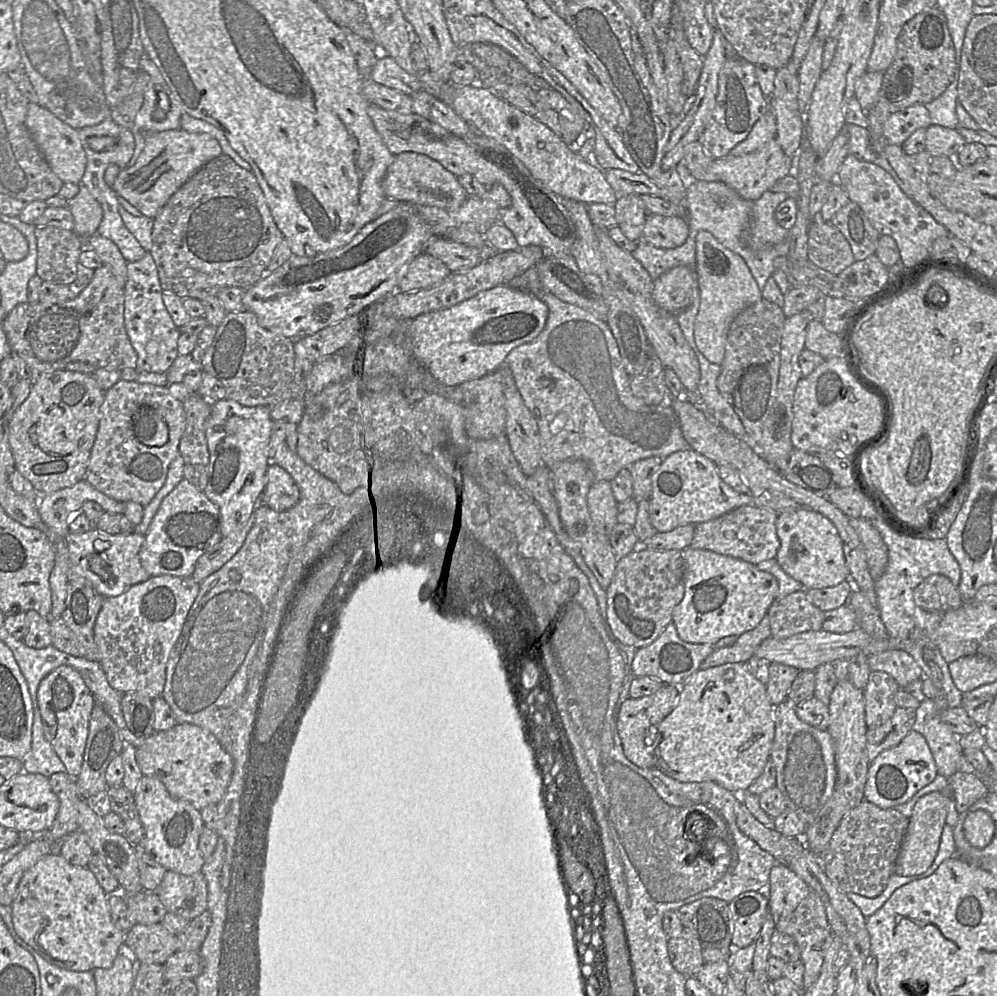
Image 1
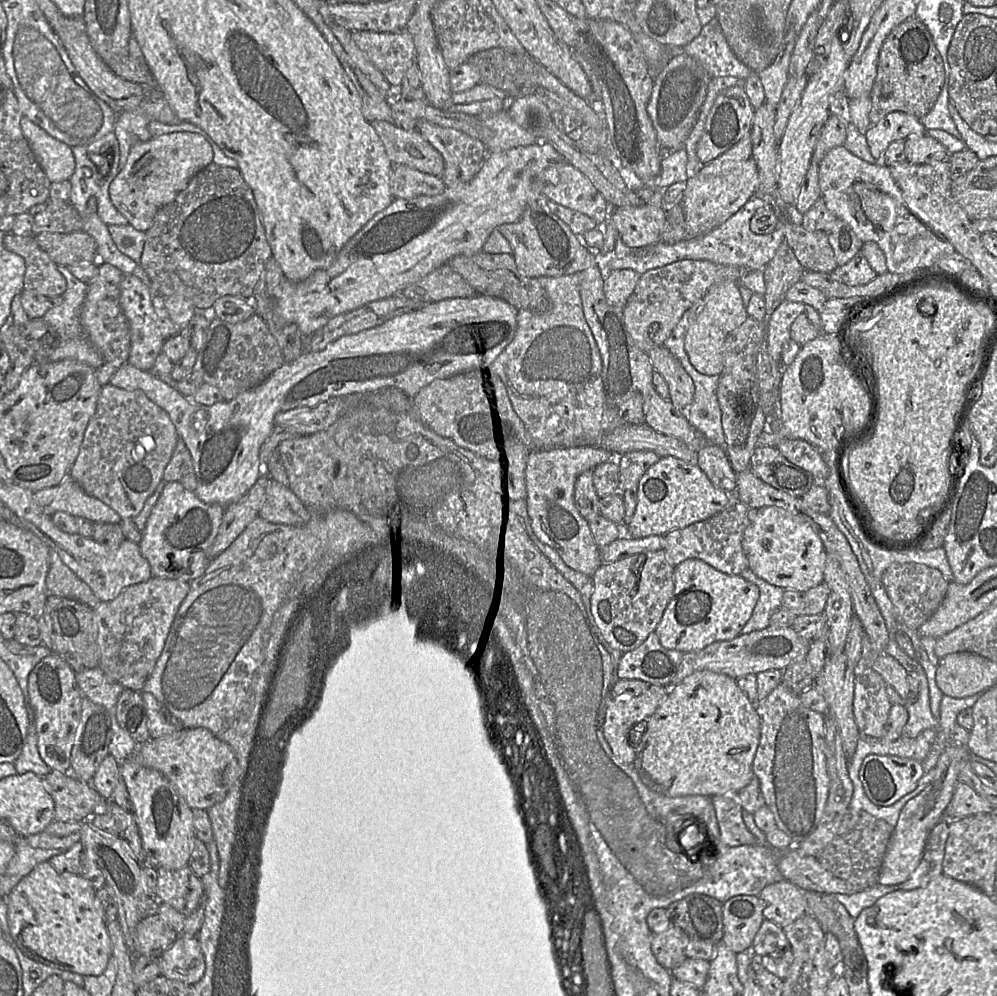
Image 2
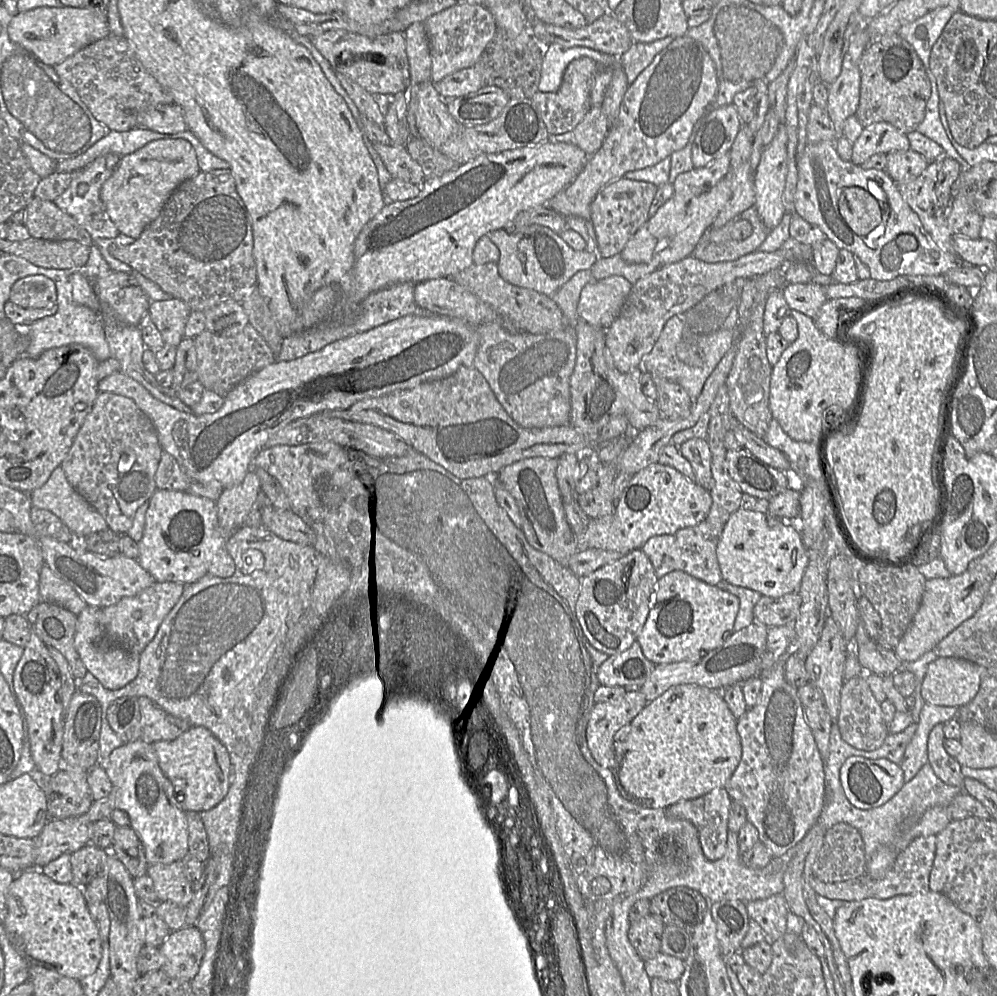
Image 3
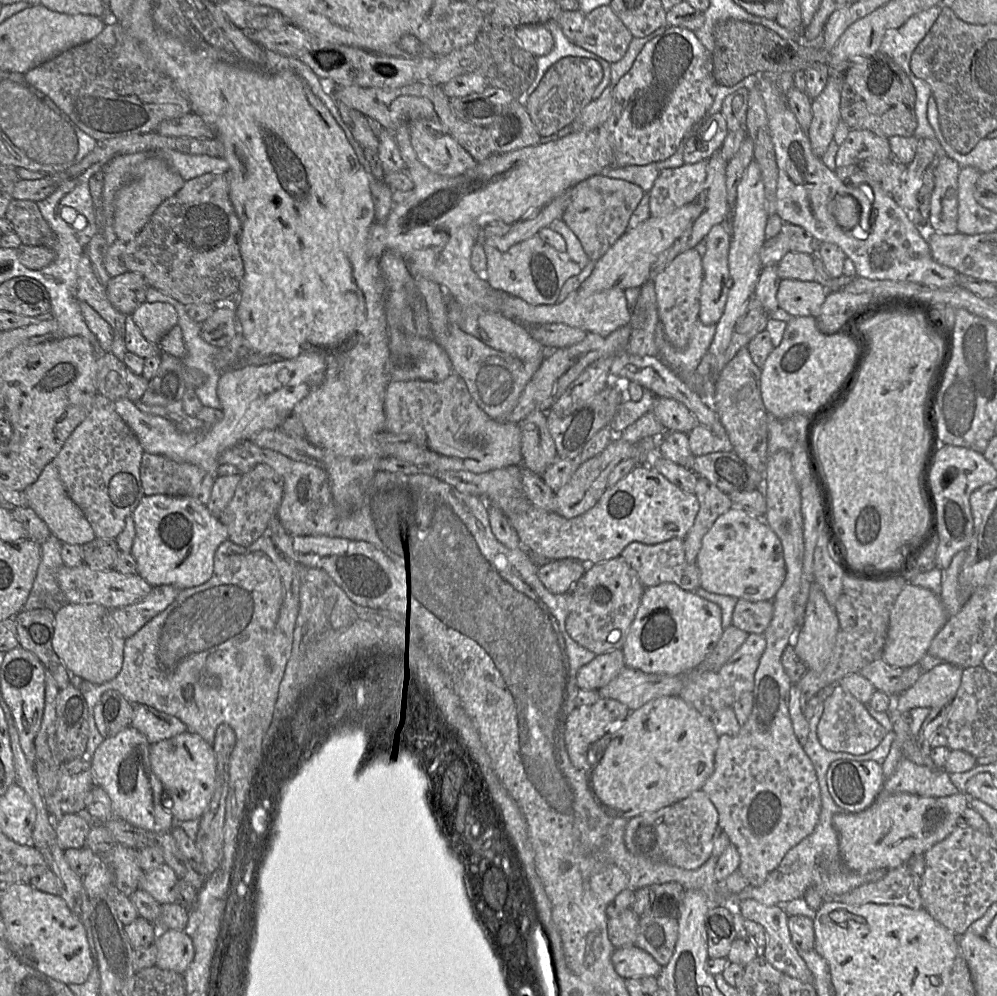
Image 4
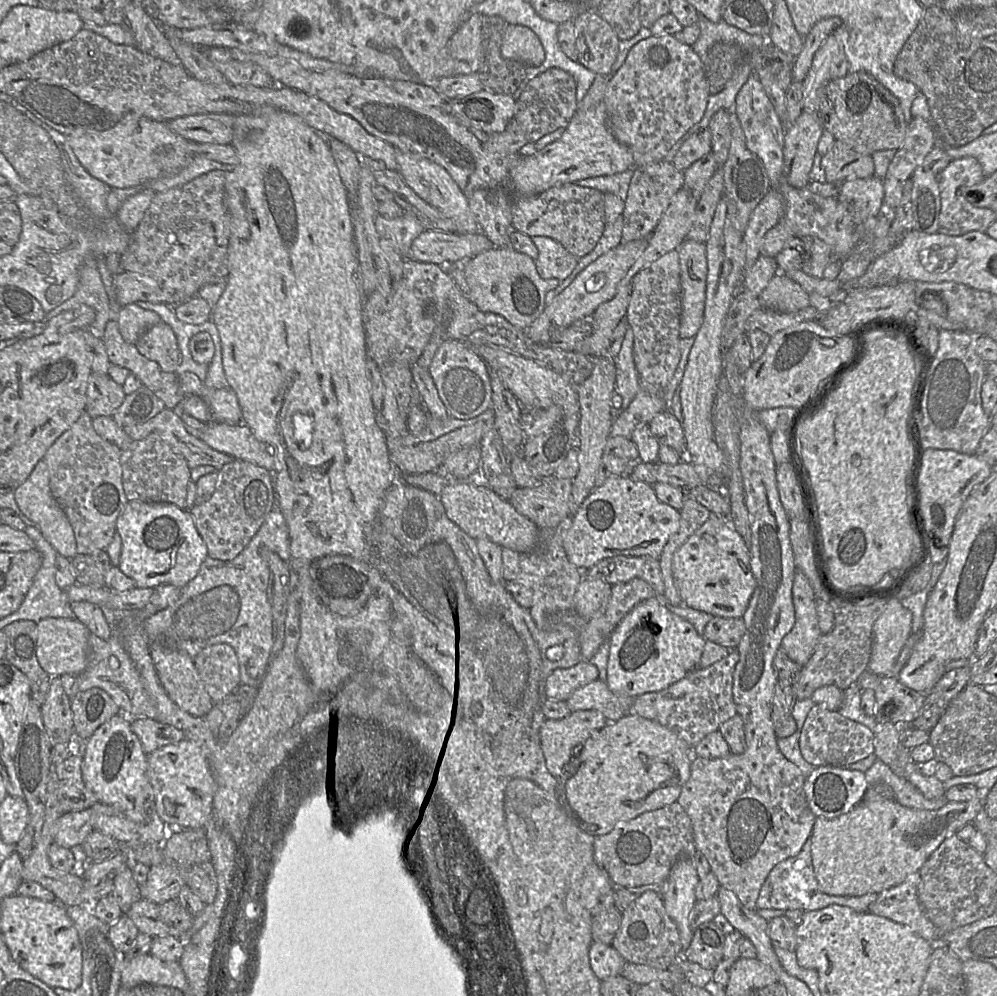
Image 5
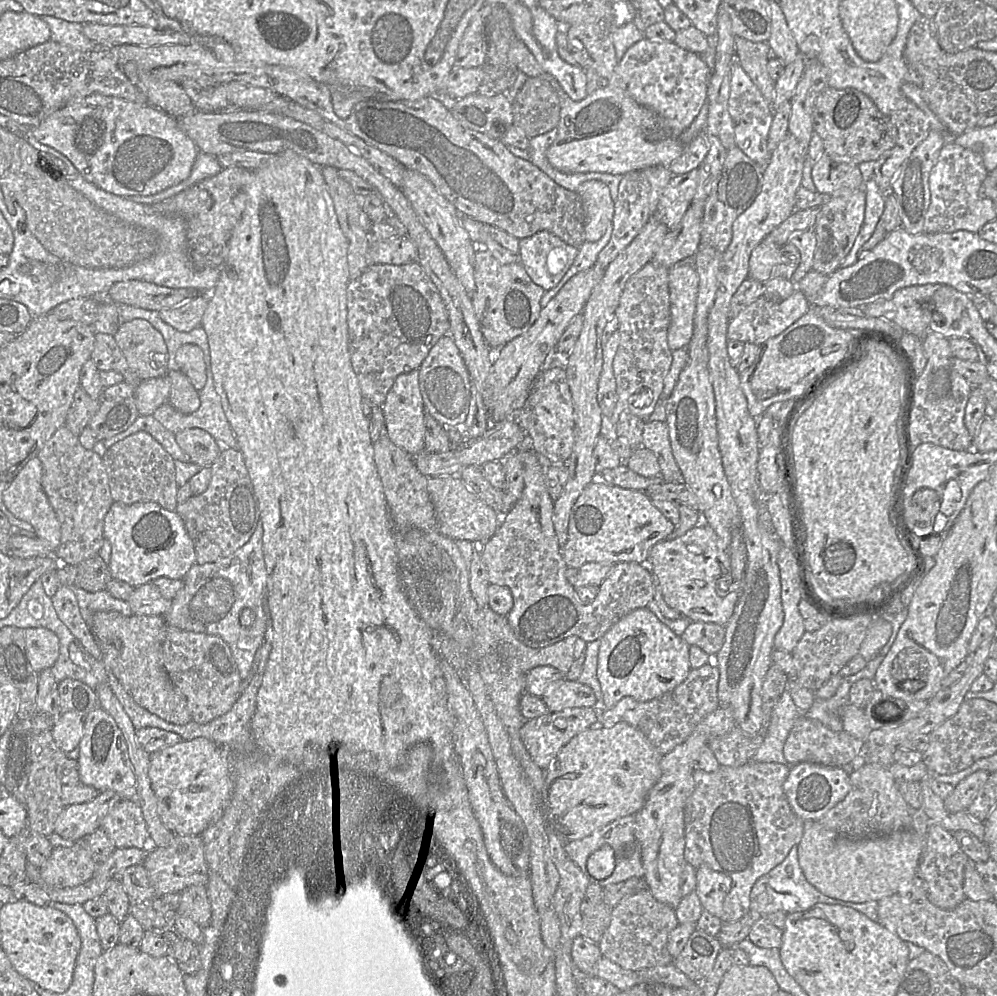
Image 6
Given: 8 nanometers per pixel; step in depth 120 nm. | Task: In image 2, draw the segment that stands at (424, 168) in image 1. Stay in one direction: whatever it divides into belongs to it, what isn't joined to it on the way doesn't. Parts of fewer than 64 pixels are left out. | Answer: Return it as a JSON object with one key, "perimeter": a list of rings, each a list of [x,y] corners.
{"perimeter":[[[395,165],[390,177],[390,188],[394,199],[436,196],[446,187],[440,176],[423,173],[406,165]]]}

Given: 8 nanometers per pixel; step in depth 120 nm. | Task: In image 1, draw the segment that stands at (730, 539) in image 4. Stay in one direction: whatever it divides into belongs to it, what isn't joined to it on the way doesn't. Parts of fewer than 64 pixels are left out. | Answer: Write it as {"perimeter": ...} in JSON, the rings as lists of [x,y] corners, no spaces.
{"perimeter":[[[807,508],[778,513],[776,531],[780,547],[775,557],[782,570],[799,581],[804,589],[821,589],[849,580],[842,540],[834,524]]]}

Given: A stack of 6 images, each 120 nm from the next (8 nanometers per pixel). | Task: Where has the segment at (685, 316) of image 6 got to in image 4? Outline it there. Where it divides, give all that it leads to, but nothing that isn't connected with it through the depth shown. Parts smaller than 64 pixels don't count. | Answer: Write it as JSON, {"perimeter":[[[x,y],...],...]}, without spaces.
{"perimeter":[[[724,221],[714,226],[703,240],[706,250],[701,256],[704,280],[699,319],[705,325],[716,324],[722,317],[733,284],[728,267],[731,237],[730,223]]]}

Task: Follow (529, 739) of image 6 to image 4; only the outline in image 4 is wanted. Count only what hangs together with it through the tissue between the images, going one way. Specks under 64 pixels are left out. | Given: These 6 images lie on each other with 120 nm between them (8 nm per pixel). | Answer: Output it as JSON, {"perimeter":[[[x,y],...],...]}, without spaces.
{"perimeter":[[[600,698],[591,705],[576,707],[565,722],[565,745],[574,766],[584,771],[594,767],[588,762],[589,747],[607,733],[614,732],[630,713],[630,709],[625,704],[610,698]]]}

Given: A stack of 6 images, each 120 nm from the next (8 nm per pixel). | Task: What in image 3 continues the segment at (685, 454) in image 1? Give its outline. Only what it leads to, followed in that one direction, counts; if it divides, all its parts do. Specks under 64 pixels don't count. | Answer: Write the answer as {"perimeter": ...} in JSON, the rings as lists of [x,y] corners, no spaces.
{"perimeter":[[[656,462],[650,464],[649,466],[645,467],[644,469],[632,475],[628,480],[627,484],[625,485],[625,488],[623,489],[622,493],[619,495],[617,499],[615,499],[615,492],[614,492],[614,509],[612,513],[601,518],[590,519],[584,533],[581,535],[577,535],[578,548],[579,550],[584,550],[587,548],[595,548],[601,550],[617,551],[623,554],[627,554],[632,550],[641,548],[650,538],[654,536],[674,534],[681,529],[693,527],[705,521],[711,509],[711,505],[712,505],[712,497],[709,490],[705,489],[695,481],[689,480],[675,468]]]}

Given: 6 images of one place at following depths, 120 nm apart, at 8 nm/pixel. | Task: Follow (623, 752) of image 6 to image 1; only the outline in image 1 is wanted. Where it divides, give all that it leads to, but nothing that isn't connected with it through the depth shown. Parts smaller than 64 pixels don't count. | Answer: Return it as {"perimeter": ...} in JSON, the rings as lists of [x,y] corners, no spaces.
{"perimeter":[[[736,662],[723,664],[711,668],[699,669],[688,680],[680,685],[680,696],[673,711],[668,714],[657,726],[661,739],[655,748],[655,768],[669,777],[680,782],[713,781],[722,787],[735,793],[743,793],[761,775],[768,760],[775,736],[774,705],[770,702],[766,684],[759,681],[749,669],[748,662]]]}

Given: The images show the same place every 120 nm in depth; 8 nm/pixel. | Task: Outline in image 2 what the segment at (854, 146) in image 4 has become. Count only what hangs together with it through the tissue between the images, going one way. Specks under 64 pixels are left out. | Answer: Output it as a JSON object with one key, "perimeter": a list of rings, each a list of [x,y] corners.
{"perimeter":[[[895,111],[871,125],[864,134],[872,156],[880,161],[888,146],[894,141],[906,139],[909,135],[923,135],[926,131],[921,119]]]}

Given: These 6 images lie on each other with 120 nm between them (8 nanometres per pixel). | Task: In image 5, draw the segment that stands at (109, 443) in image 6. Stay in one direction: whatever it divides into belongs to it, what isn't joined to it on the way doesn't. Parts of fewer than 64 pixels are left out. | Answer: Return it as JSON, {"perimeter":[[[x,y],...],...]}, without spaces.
{"perimeter":[[[165,408],[158,415],[149,419],[145,423],[127,427],[125,432],[131,437],[132,440],[144,439],[153,433],[158,435],[172,448],[174,452],[181,455],[186,460],[191,469],[199,466],[212,466],[219,470],[221,467],[232,461],[245,460],[229,452],[222,452],[213,448],[200,436],[198,436],[198,434],[201,434],[201,431],[187,426],[173,409]]]}

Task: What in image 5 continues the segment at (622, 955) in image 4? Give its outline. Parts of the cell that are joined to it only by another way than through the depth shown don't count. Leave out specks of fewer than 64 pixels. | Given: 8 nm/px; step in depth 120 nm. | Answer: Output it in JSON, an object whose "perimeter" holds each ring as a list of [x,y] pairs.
{"perimeter":[[[595,941],[590,946],[589,958],[590,966],[600,980],[620,976],[623,966],[628,963],[611,945],[604,945]]]}

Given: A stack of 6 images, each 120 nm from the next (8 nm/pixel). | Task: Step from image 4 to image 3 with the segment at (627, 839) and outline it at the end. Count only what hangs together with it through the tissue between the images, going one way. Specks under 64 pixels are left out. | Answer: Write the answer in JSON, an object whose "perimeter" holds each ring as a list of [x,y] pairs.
{"perimeter":[[[715,788],[697,798],[671,804],[665,812],[671,819],[691,822],[698,831],[704,856],[708,860],[716,860],[728,850],[731,802],[724,788]]]}

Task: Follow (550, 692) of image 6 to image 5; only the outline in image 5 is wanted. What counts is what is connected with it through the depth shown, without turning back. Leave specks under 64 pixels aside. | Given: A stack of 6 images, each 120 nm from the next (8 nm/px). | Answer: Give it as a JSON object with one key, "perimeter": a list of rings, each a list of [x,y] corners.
{"perimeter":[[[598,679],[580,687],[566,700],[572,712],[597,710],[609,722],[617,721],[628,715],[633,702],[634,697],[615,694],[604,680]]]}

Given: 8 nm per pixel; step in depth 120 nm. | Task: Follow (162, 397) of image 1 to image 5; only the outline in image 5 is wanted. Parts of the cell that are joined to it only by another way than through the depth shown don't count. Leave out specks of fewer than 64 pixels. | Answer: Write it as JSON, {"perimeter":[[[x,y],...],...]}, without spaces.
{"perimeter":[[[84,412],[42,458],[48,467],[52,495],[73,528],[77,554],[105,550],[115,536],[117,518],[128,503],[122,483],[121,453],[117,445],[95,431],[93,419]]]}

